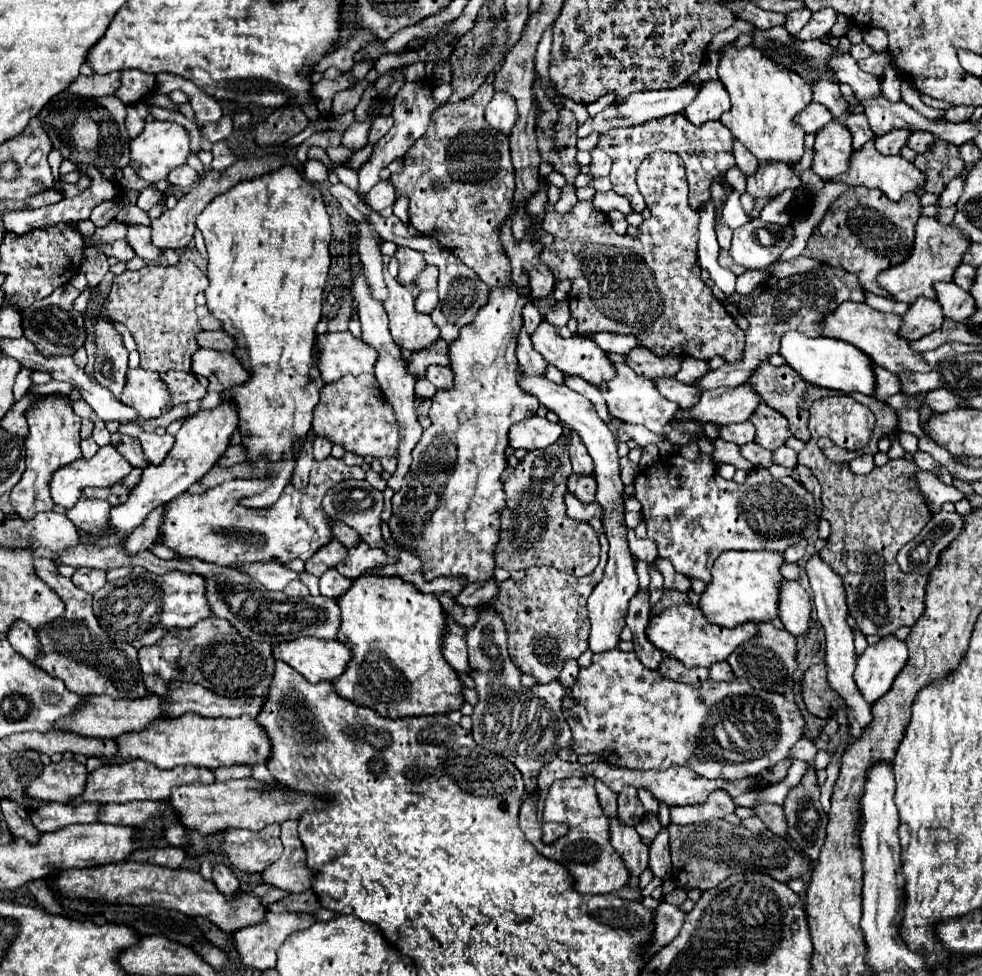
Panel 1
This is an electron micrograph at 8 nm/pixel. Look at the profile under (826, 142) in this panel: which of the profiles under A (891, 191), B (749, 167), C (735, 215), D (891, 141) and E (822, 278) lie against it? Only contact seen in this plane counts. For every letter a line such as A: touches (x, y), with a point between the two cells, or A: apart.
A: touches (846, 170)
B: apart
C: apart
D: apart
E: apart

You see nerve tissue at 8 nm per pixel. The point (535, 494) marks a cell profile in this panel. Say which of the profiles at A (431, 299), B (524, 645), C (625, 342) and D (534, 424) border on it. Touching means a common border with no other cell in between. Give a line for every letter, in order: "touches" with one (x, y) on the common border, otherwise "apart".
A: apart
B: touches (567, 572)
C: apart
D: touches (550, 444)

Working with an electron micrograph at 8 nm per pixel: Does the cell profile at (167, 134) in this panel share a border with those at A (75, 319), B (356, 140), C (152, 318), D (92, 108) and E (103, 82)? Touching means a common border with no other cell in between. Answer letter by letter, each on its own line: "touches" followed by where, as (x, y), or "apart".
A: apart
B: apart
C: apart
D: touches (128, 152)
E: apart

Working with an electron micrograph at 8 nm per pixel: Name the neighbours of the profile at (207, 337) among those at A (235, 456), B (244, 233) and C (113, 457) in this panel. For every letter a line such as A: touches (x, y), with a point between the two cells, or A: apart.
A: apart
B: touches (231, 338)
C: apart

